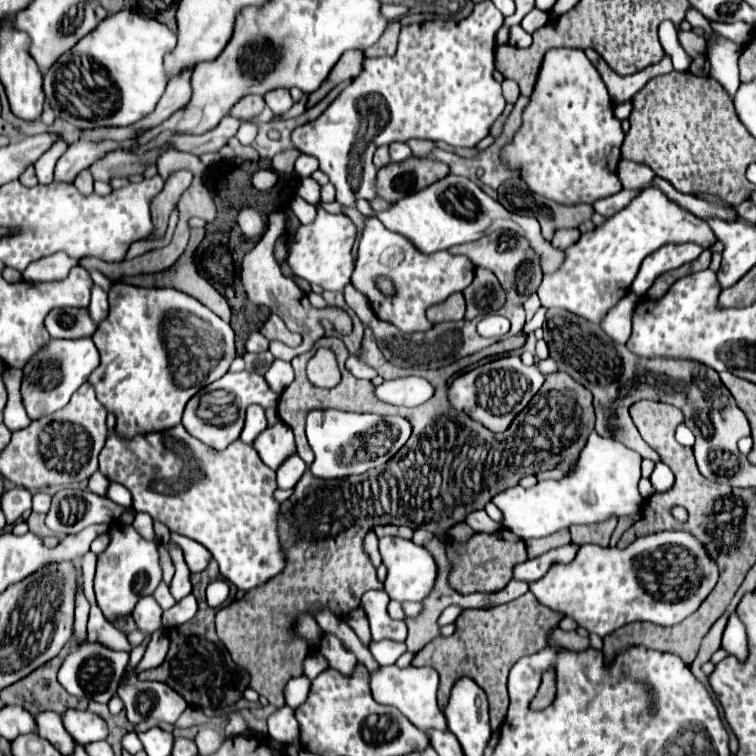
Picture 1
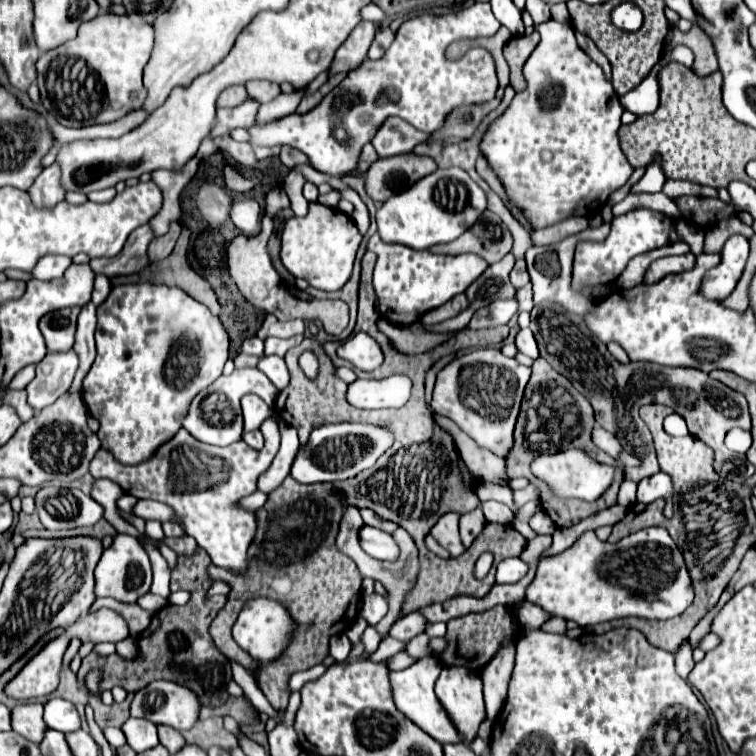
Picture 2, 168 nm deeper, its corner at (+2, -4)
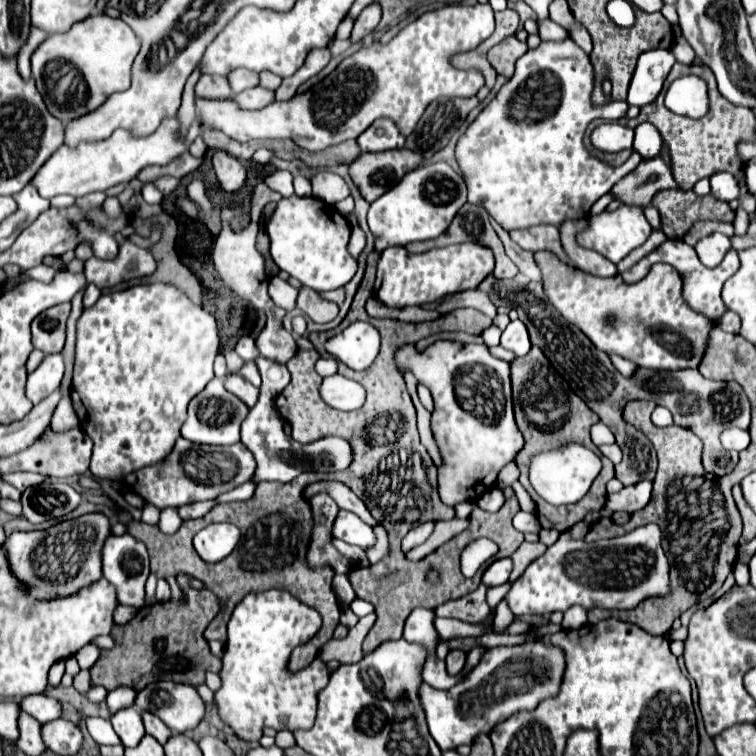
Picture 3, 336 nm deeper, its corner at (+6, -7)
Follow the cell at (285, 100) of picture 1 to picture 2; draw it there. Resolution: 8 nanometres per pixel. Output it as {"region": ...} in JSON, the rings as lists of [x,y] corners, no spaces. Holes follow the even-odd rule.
{"region":[[[249,81],[245,87],[247,87],[249,95],[255,97],[255,101],[259,101],[259,103],[269,103],[281,93],[279,85],[269,83],[269,81]]]}

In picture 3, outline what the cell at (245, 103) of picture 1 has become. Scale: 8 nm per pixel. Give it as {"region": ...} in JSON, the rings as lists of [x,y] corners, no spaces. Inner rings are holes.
{"region":[[[201,76],[195,84],[195,96],[201,98],[231,98],[231,86],[225,76]]]}

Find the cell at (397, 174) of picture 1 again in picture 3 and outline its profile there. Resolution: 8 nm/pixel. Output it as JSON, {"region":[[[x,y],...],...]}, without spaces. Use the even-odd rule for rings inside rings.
{"region":[[[407,148],[367,154],[363,152],[355,158],[355,162],[349,164],[349,174],[361,196],[367,202],[373,202],[419,164],[423,164],[423,156]]]}

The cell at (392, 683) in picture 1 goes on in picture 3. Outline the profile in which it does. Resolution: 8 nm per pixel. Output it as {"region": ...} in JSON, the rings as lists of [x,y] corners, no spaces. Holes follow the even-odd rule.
{"region":[[[527,638],[517,646],[485,648],[479,664],[463,676],[461,684],[447,692],[421,686],[421,702],[425,708],[429,732],[439,748],[455,750],[461,744],[471,746],[479,734],[489,734],[495,724],[507,720],[521,710],[537,708],[549,696],[557,696],[563,680],[563,650],[551,648],[547,638]]]}

